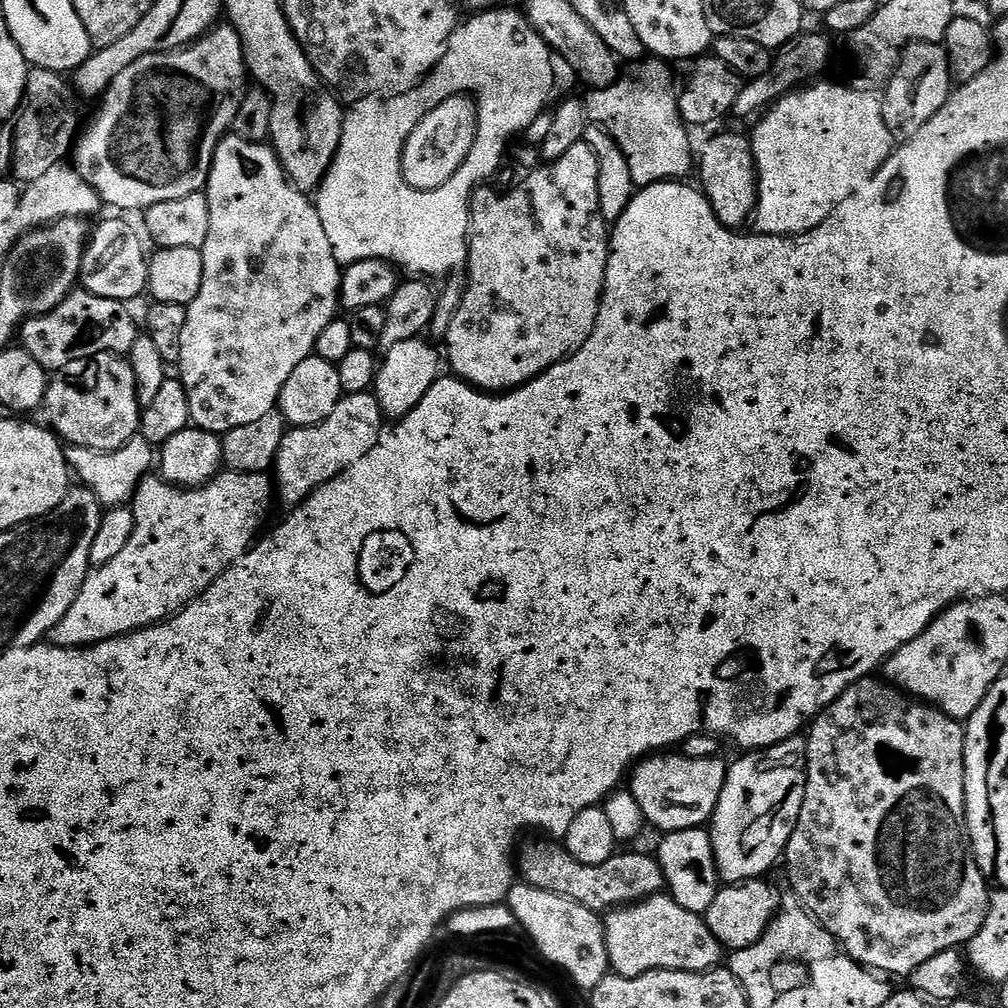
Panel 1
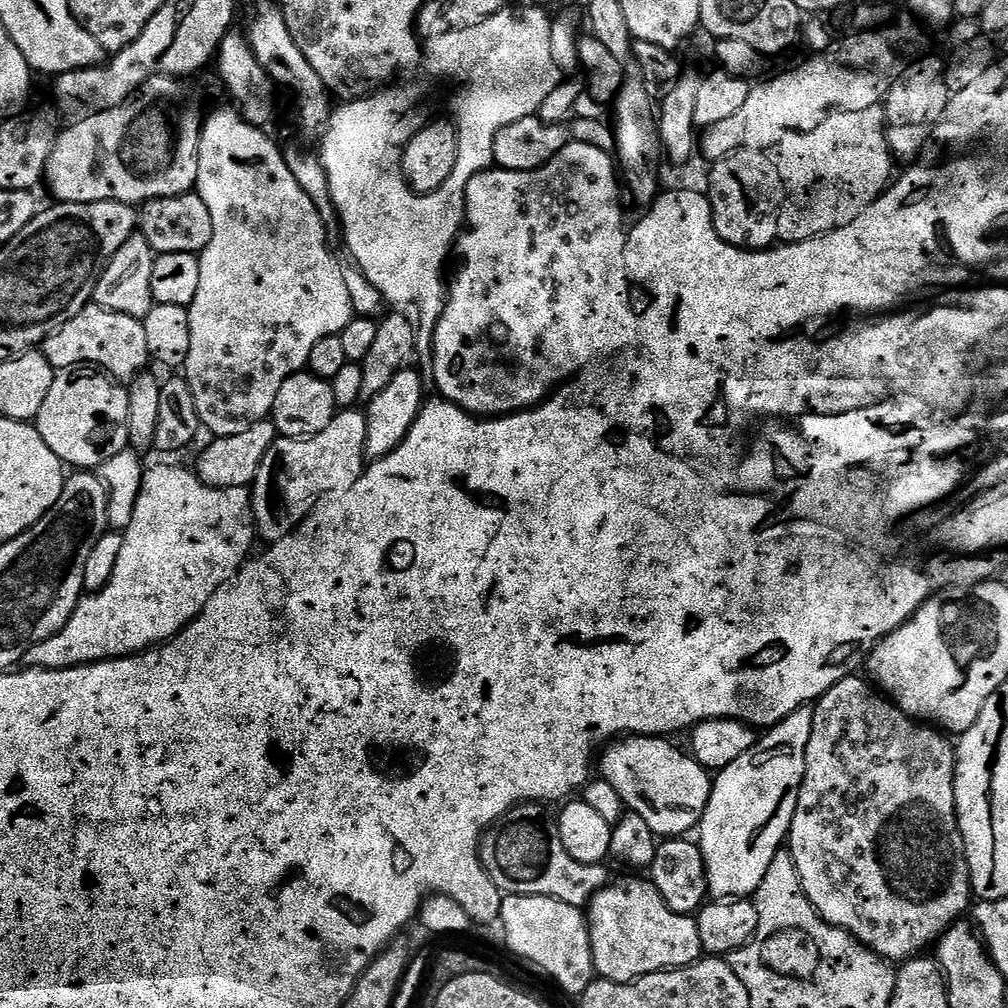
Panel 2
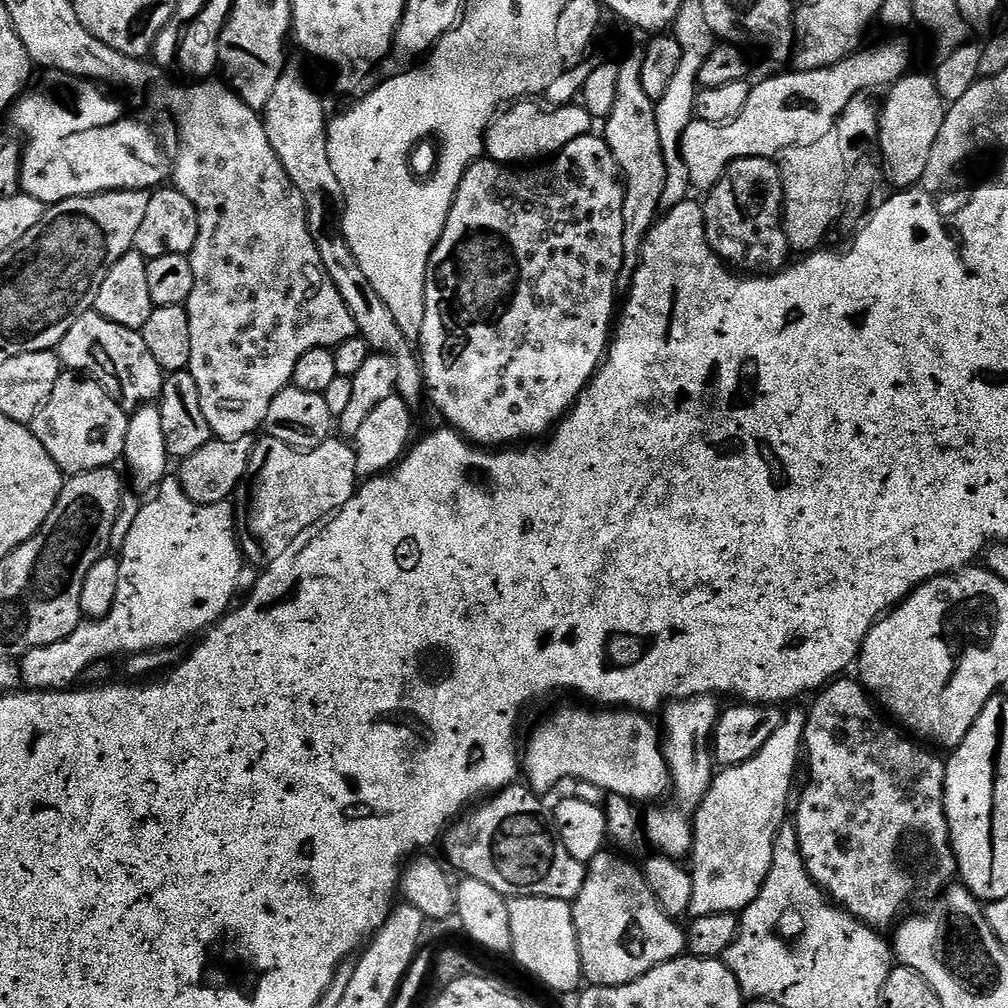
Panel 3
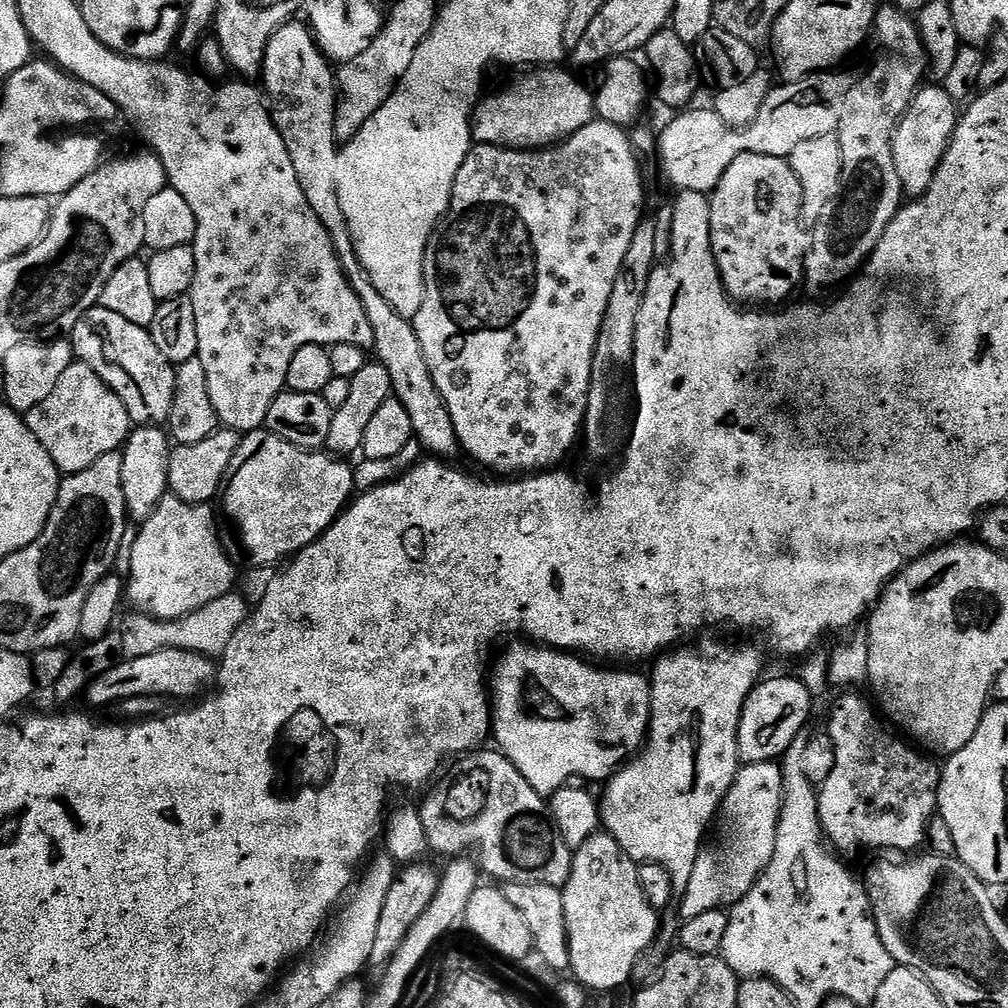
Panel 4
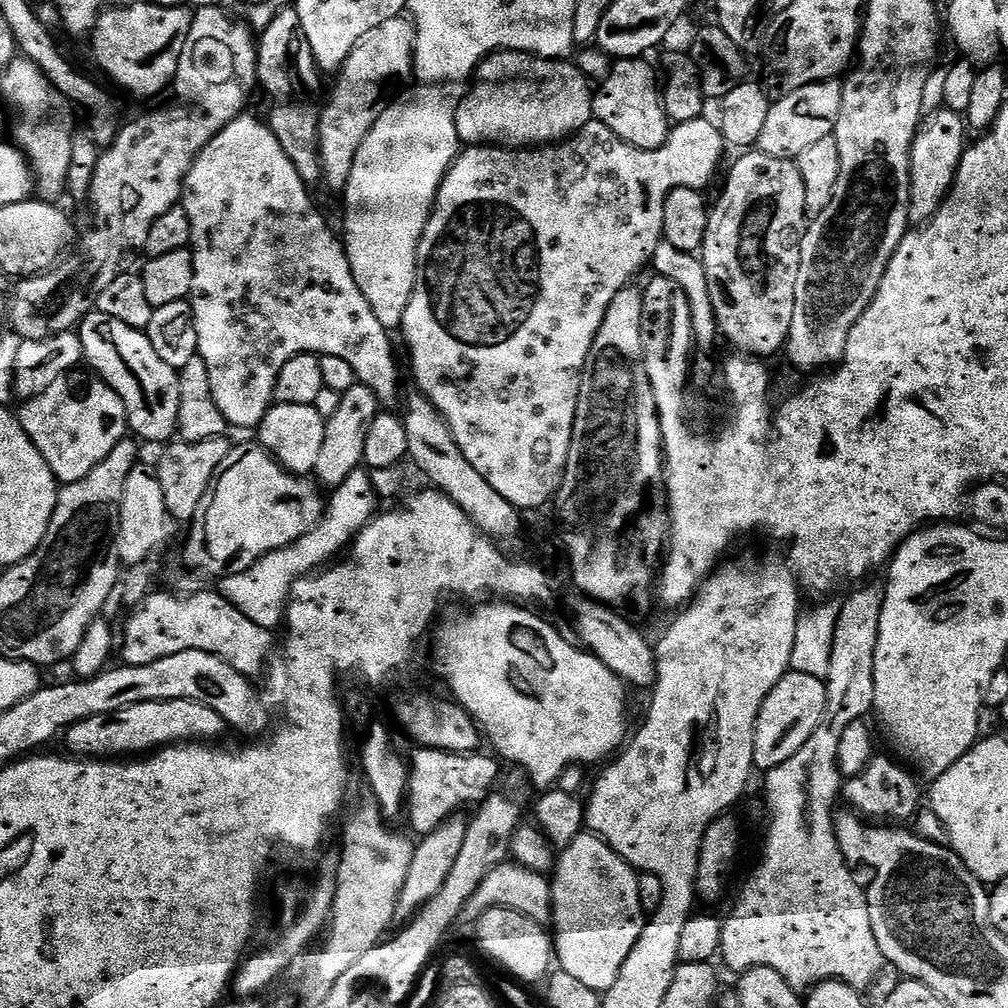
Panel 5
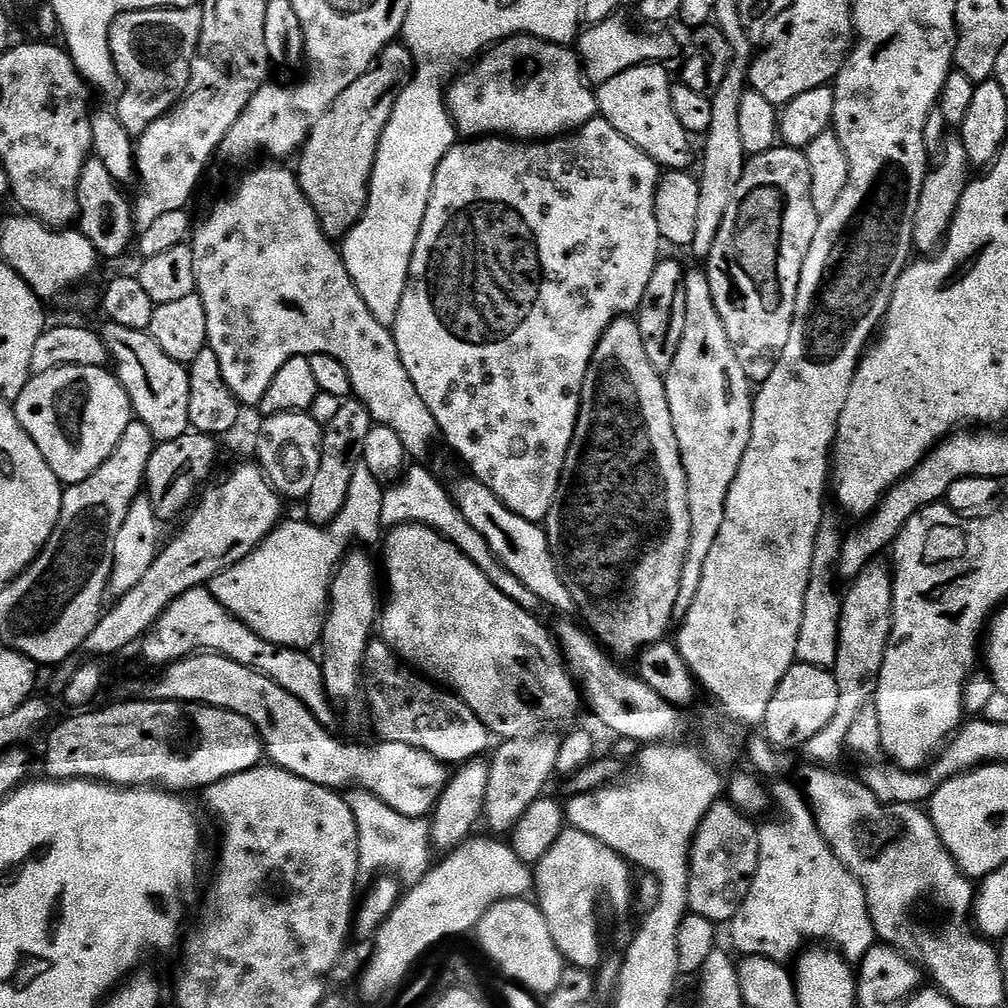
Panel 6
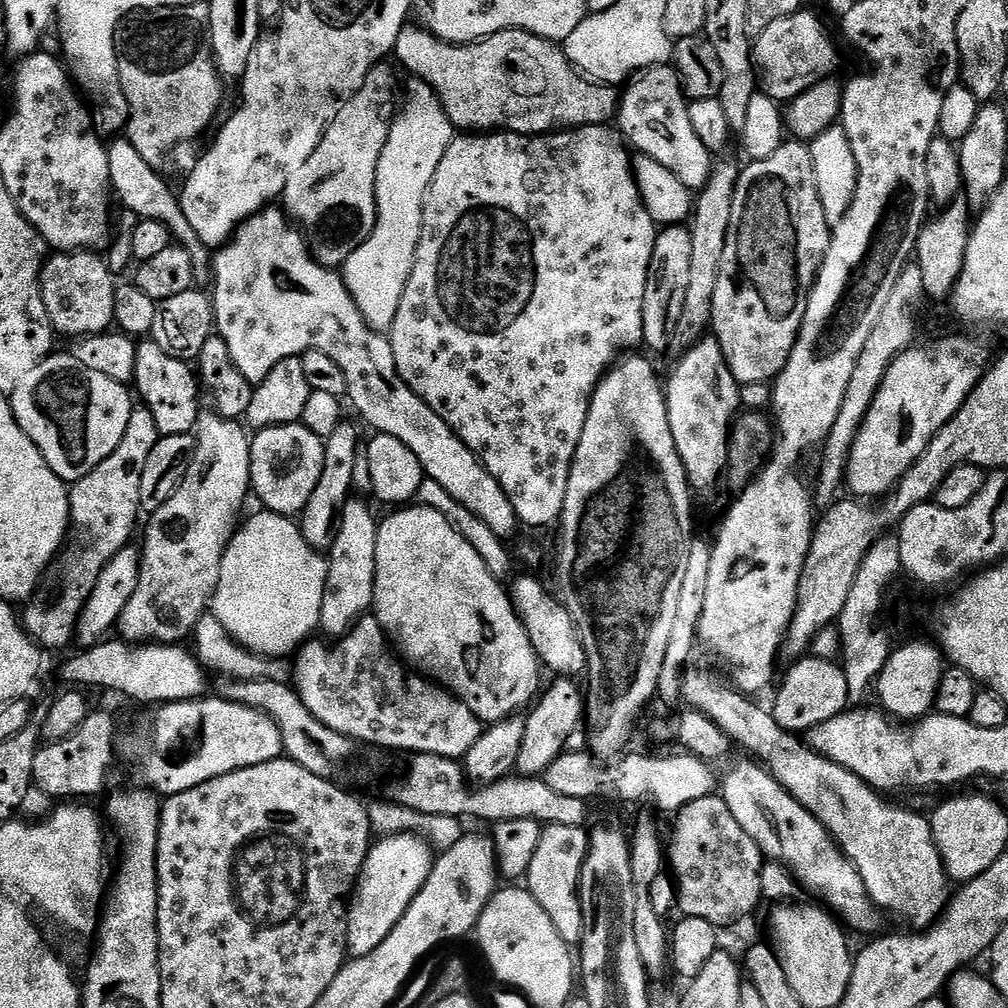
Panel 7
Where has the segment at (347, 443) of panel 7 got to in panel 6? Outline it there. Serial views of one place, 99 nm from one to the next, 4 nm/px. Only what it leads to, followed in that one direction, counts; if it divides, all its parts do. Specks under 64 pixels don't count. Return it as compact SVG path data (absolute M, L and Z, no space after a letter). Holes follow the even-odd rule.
M355 398L345 399L338 406L338 415L329 424L323 425L320 438L320 461L318 474L314 474L314 486L310 486L310 494L306 497L308 504L307 519L316 525L327 526L338 515L347 498L350 480L354 468L362 459L366 436L374 425L370 410Z

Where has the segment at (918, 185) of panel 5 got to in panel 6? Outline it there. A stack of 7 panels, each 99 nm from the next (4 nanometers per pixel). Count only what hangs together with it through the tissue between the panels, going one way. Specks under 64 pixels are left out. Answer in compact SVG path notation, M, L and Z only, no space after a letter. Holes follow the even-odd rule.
M952 134L944 141L943 152L935 161L934 167L924 179L924 185L918 198L918 210L914 210L914 234L912 242L917 253L932 254L943 244L948 235L948 227L958 208L958 202L962 194L968 189L970 183L970 165L966 146L960 140L959 135Z

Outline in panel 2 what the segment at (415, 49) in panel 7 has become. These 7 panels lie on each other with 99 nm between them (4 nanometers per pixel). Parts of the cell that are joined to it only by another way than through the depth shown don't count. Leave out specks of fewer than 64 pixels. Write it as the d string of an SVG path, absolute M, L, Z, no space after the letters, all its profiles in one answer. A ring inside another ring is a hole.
M527 116L510 126L506 126L494 138L495 163L506 170L522 170L529 172L541 168L554 154L558 154L573 140L586 142L590 146L598 146L598 150L612 154L616 151L616 134L611 127L604 125L603 119L581 120L573 119L572 125L567 128L564 122L545 122L536 116Z

